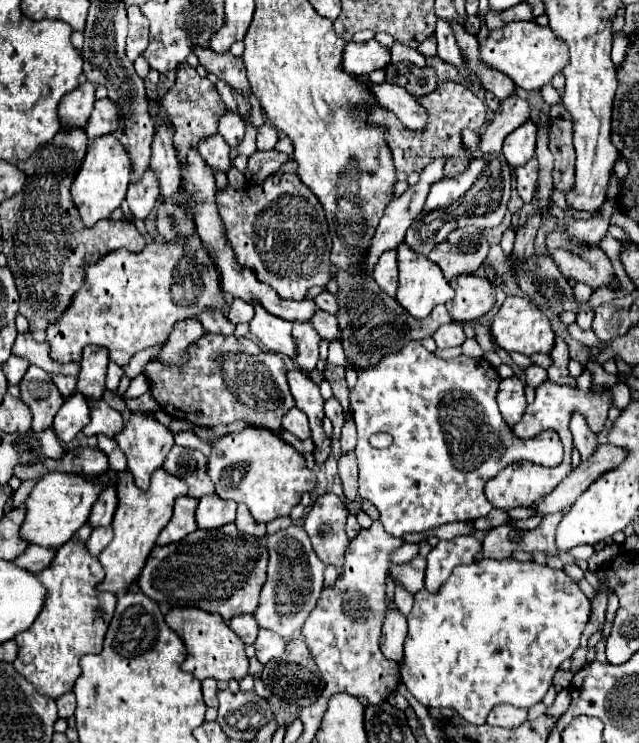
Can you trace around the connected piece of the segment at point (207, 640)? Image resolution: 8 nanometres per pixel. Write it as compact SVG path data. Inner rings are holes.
M173 608L167 616L165 622L171 630L179 634L179 638L185 642L187 648L187 658L181 666L181 670L191 672L197 680L205 678L215 678L215 680L241 680L247 676L249 660L245 656L245 644L239 640L239 636L223 622L219 614L203 612L199 608Z

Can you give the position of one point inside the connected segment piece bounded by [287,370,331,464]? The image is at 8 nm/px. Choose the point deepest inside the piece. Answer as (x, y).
(306, 393)

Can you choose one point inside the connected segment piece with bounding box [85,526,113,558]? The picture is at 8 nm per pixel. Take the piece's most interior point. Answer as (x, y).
(101, 537)

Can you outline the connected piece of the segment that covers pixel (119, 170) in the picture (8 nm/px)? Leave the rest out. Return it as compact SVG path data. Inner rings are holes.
M113 134L95 138L89 144L83 166L71 186L73 202L79 210L85 226L89 226L89 228L95 226L99 220L109 218L111 212L121 206L121 202L125 200L125 194L127 194L129 178L131 178L131 158L127 158L127 150L123 150L123 146L119 146L119 140Z

